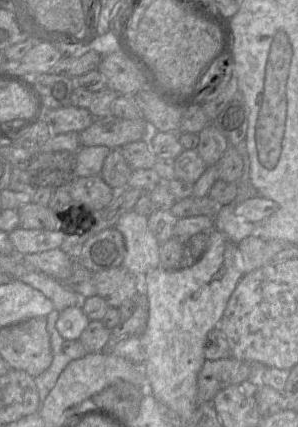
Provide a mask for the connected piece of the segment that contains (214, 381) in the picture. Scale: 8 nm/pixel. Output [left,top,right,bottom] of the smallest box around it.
[197,357,252,406]

